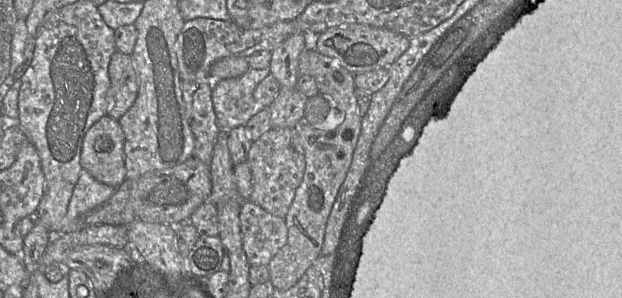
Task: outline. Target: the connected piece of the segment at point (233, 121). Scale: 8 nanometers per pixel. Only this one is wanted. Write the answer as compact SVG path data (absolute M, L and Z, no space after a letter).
M250 67L239 77L212 81L217 122L221 130L227 131L227 135L228 131L235 127L246 126L253 115L264 109L263 105L255 100L253 92L269 74L269 68Z

